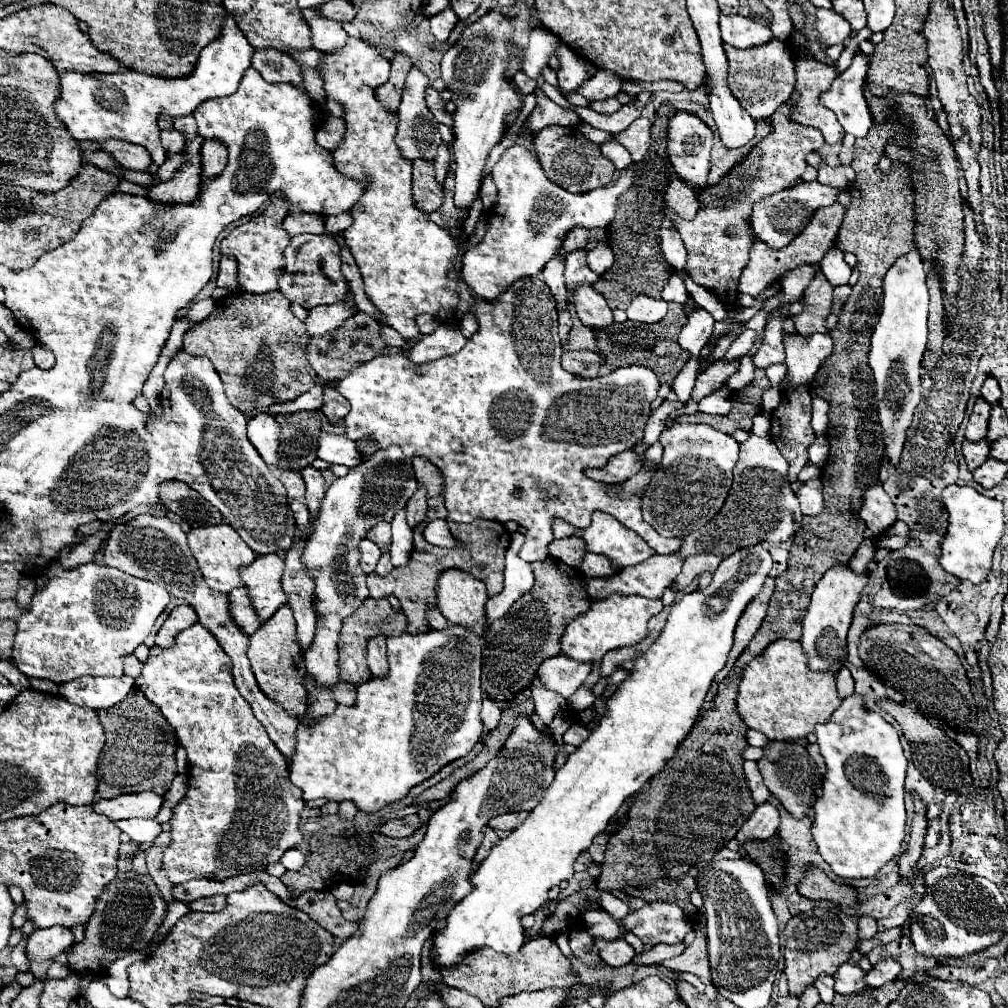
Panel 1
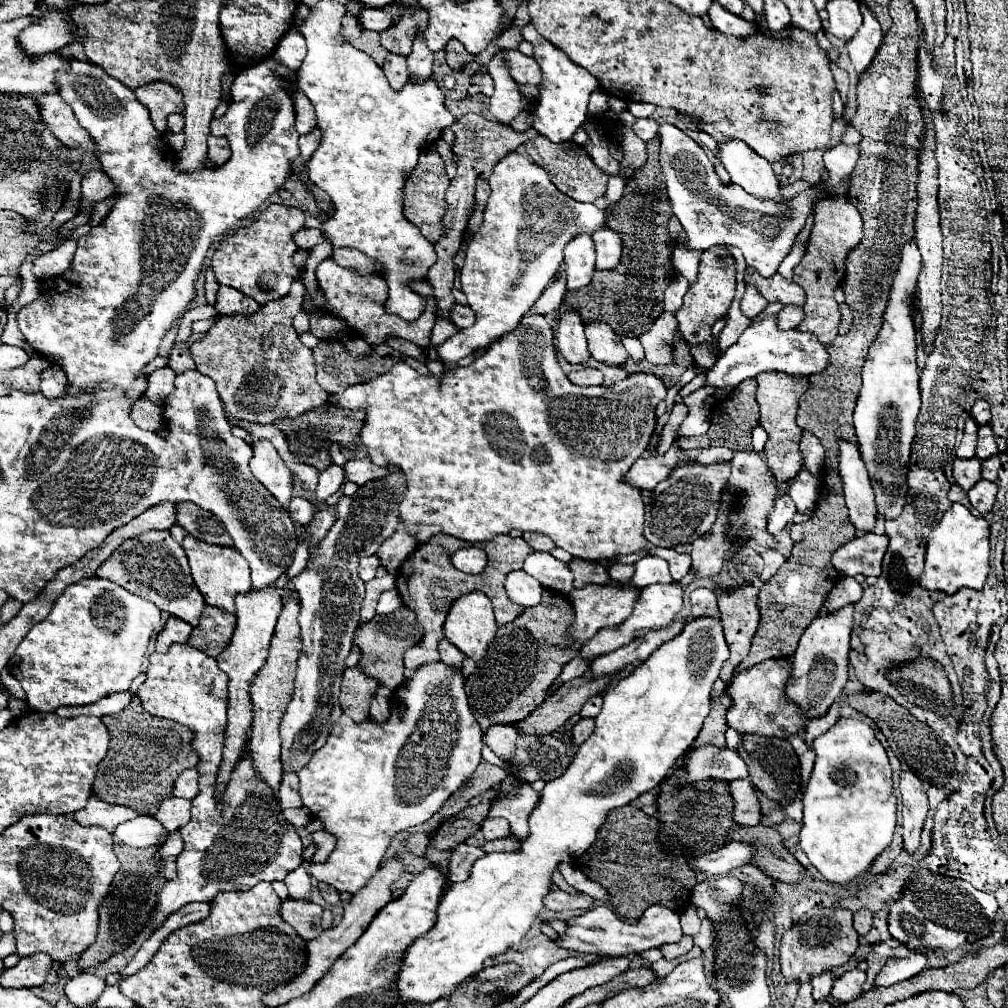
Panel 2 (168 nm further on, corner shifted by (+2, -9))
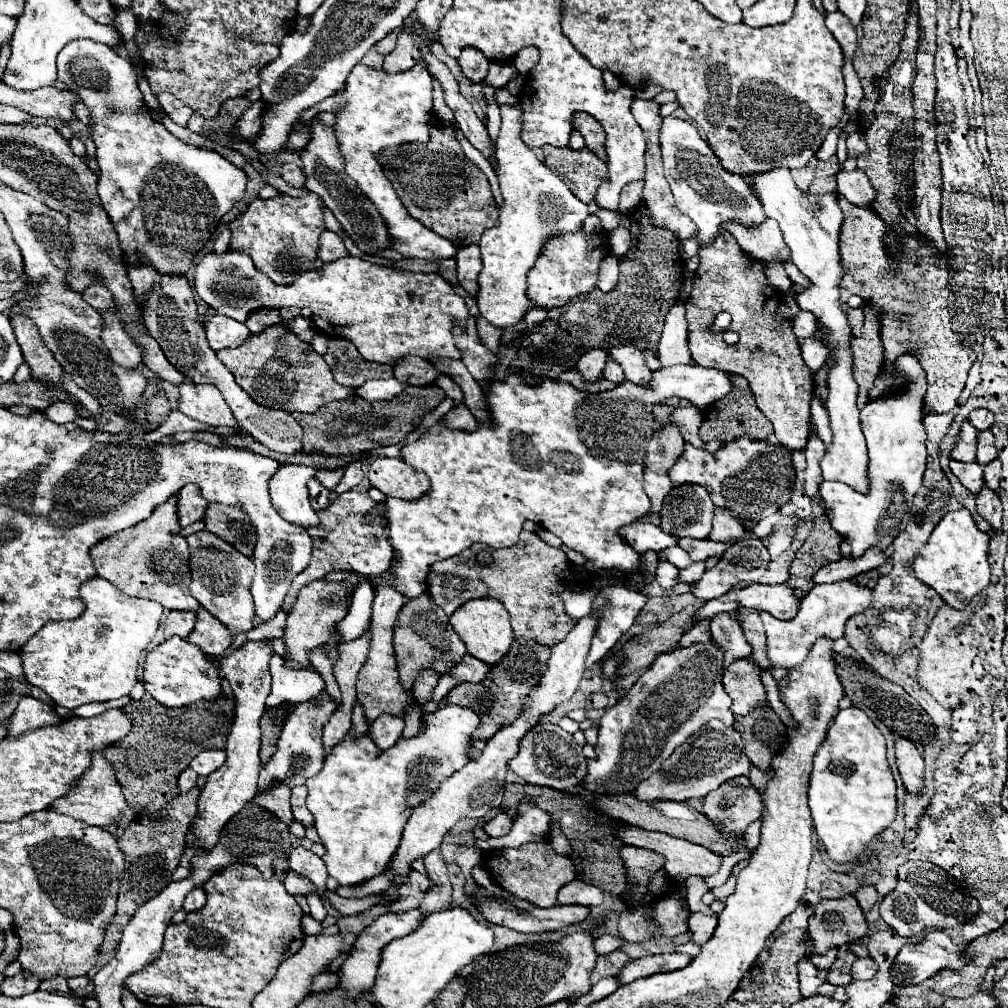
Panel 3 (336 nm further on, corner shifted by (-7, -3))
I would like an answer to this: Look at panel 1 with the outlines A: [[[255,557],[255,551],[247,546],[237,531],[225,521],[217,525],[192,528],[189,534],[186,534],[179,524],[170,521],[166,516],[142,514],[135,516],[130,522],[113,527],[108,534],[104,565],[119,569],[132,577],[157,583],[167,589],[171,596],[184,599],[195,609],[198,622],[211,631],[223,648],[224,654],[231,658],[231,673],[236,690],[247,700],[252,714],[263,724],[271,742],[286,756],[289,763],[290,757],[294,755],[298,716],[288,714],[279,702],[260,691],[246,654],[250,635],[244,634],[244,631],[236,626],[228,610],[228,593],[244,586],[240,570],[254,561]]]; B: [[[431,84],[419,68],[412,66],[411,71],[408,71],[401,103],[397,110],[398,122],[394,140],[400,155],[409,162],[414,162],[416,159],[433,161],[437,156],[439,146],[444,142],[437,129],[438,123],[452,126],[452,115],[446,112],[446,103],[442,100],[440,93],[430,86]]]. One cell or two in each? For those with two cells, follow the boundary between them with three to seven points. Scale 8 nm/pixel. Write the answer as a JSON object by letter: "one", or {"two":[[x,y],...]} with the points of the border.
{"A":{"two":[[187,534],[188,546],[200,570],[202,579],[212,589],[227,594]]},"B":{"two":[[430,86],[425,90],[424,98],[430,113],[438,122]]}}

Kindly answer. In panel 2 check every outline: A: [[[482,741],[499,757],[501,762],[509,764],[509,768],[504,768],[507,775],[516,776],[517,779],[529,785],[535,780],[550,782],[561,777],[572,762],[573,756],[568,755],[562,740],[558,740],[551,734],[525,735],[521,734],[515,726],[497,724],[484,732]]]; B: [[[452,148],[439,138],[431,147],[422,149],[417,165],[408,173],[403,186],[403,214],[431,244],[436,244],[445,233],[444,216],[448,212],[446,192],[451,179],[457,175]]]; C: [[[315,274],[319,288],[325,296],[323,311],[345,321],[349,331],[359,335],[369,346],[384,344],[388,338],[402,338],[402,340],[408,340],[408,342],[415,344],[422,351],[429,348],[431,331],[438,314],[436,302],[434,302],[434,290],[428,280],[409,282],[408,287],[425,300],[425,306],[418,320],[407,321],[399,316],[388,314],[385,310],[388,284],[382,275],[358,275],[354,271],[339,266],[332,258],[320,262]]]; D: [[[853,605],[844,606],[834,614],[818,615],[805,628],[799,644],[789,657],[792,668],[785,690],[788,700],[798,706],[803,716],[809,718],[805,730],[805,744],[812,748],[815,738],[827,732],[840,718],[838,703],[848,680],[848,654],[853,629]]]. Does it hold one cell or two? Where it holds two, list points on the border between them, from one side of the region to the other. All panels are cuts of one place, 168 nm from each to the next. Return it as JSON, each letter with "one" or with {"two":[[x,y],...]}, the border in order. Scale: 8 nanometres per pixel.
{"A":"one","B":{"two":[[434,145],[444,162],[444,171],[450,180]]},"C":"one","D":{"two":[[837,703],[834,702],[823,716],[810,719]]}}

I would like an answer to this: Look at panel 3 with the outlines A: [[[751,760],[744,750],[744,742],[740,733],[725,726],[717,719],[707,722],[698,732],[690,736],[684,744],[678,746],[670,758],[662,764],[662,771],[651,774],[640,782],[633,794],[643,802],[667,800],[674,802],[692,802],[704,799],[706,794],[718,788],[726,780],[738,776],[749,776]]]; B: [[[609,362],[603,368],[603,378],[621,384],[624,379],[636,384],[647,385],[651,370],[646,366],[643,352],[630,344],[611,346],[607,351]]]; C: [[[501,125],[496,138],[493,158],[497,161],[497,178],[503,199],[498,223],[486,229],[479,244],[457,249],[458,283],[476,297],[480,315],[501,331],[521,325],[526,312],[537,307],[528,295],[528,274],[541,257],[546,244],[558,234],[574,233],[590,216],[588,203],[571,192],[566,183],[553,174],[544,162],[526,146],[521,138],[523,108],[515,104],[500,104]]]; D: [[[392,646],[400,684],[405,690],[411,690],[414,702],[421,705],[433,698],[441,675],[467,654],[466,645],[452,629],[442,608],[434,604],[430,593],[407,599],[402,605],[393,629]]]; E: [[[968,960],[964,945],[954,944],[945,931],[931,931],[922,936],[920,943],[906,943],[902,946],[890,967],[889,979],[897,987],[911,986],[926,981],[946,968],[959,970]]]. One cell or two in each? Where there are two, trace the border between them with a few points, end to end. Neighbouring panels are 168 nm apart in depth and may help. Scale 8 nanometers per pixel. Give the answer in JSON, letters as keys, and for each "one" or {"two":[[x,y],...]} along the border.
{"A":"one","B":{"two":[[609,359],[613,359],[622,368],[625,378]]},"C":{"two":[[478,244],[481,269],[476,281],[476,296]]},"D":{"two":[[440,675],[430,666],[424,666],[414,678],[411,689]]},"E":"one"}

